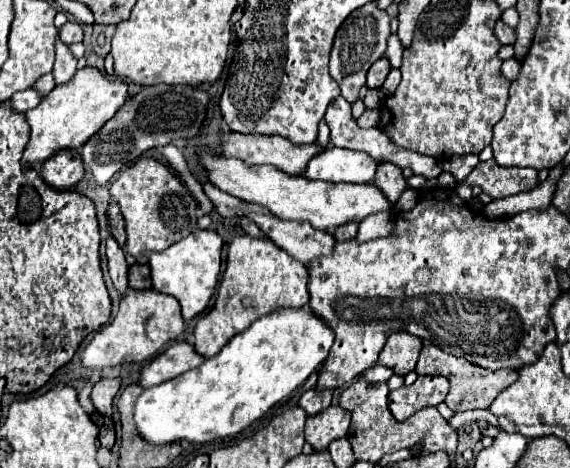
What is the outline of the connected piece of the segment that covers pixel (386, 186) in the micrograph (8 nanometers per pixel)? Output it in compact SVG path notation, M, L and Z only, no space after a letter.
M381 161L379 163L373 183L389 197L389 201L393 201L393 205L403 195L403 191L409 189L407 179L403 177L401 169L397 165L393 165L393 163L387 163L387 161Z

